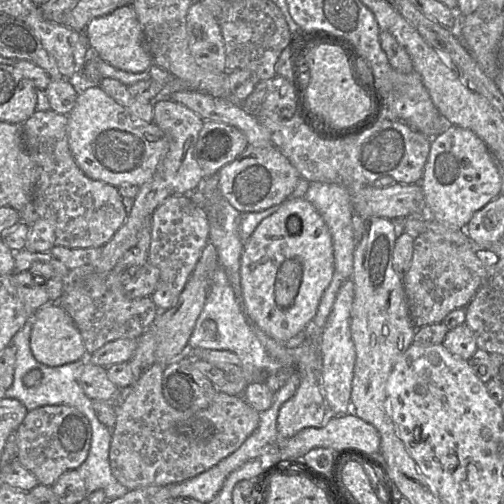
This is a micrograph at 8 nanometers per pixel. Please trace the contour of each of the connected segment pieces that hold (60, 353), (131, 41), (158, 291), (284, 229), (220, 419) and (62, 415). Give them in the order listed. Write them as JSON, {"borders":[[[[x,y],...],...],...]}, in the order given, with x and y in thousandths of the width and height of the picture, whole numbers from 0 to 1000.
{"borders":[[[[95,601],[73,613],[62,627],[62,641],[60,692],[75,718],[95,728],[113,728],[171,706],[159,657],[141,627],[115,603]]],[[[260,10],[228,18],[214,30],[187,36],[167,60],[183,109],[222,133],[260,145],[292,141],[306,129],[290,93],[282,54]]],[[[373,385],[335,389],[306,417],[294,520],[315,534],[317,552],[298,591],[317,617],[351,599],[413,482],[413,470],[411,421],[405,411],[389,407]]],[[[603,391],[571,393],[482,482],[478,601],[492,631],[534,669],[569,681],[627,627],[663,542],[659,470],[639,429]]],[[[308,718],[260,768],[236,770],[230,843],[216,919],[224,944],[254,972],[355,958],[413,933],[466,897],[510,849],[516,819],[480,786],[431,776],[419,802],[391,817],[361,817],[327,794],[321,744],[329,724]]],[[[135,804],[85,806],[56,815],[32,851],[34,915],[62,937],[77,960],[103,964],[137,933],[151,933],[173,909],[183,853],[171,825]]]]}

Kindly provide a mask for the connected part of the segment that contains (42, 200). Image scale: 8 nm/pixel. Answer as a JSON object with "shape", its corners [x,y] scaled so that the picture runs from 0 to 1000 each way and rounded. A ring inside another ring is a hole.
{"shape":[[[103,218],[71,220],[44,248],[44,274],[52,302],[75,339],[75,355],[60,399],[38,419],[42,440],[56,446],[71,437],[95,437],[109,456],[109,488],[133,492],[202,490],[244,446],[254,423],[234,373],[173,351],[155,331],[135,284],[135,232]]]}

